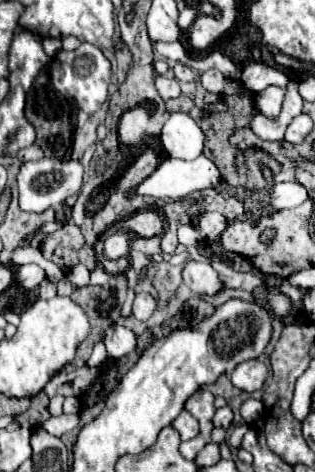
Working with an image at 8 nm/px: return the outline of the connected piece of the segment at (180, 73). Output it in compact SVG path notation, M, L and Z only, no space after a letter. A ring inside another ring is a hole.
M175 64L173 72L175 72L175 78L177 78L177 80L181 80L181 82L195 82L195 74L193 74L193 70L191 70L189 66Z

